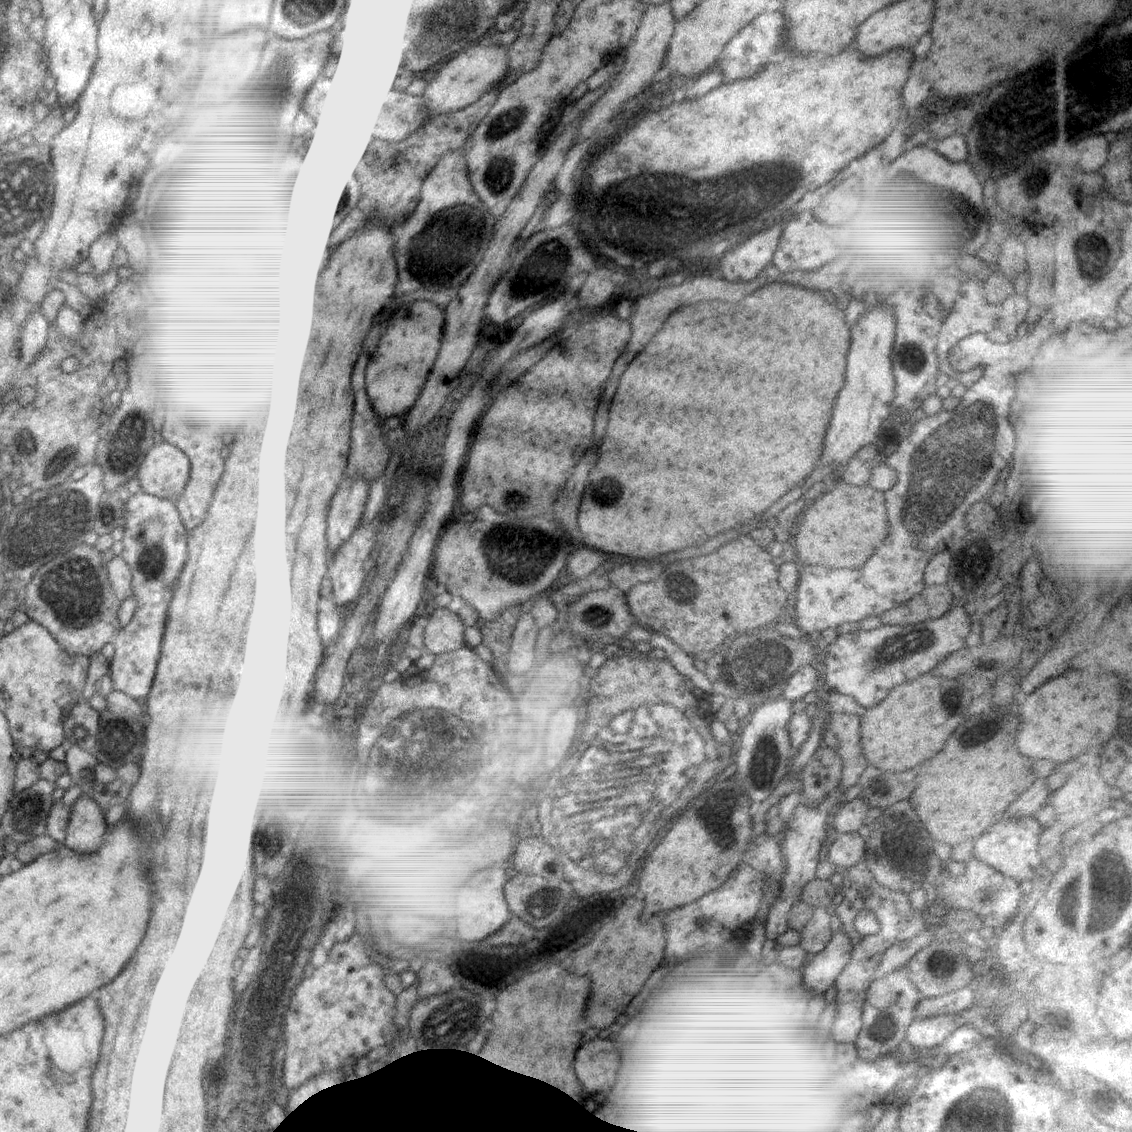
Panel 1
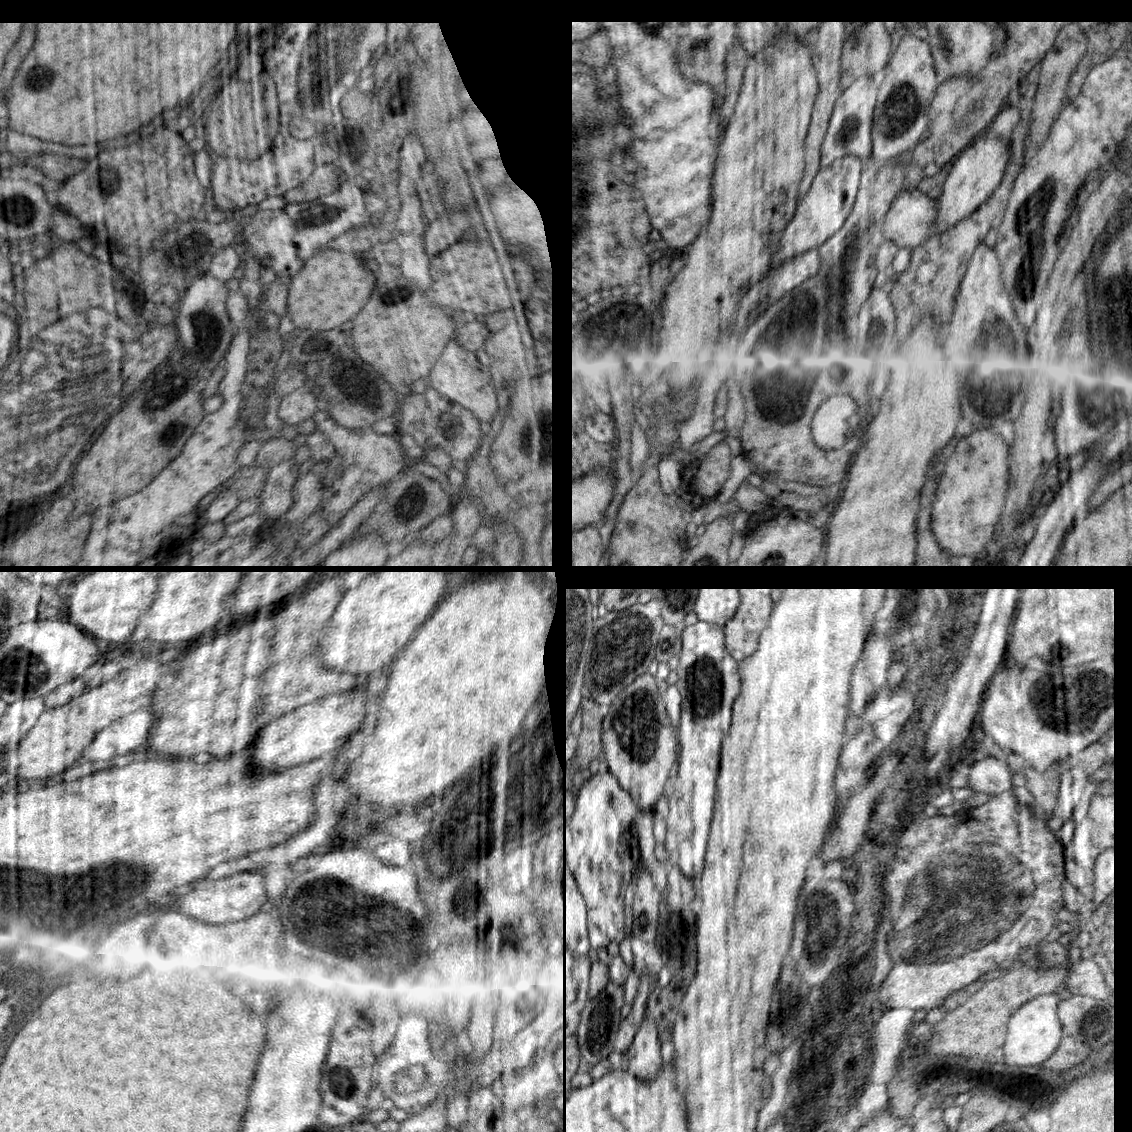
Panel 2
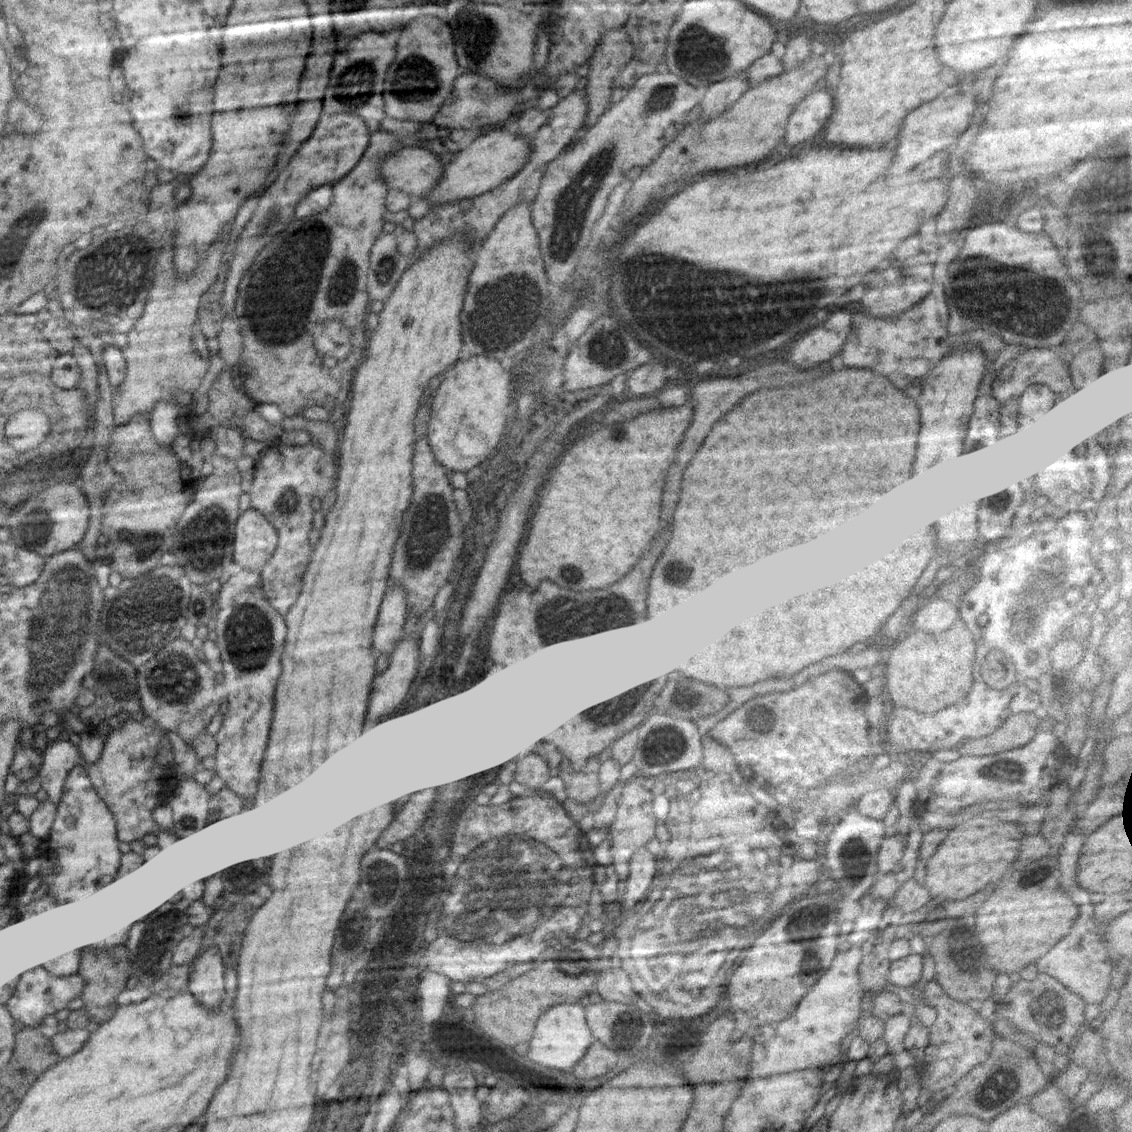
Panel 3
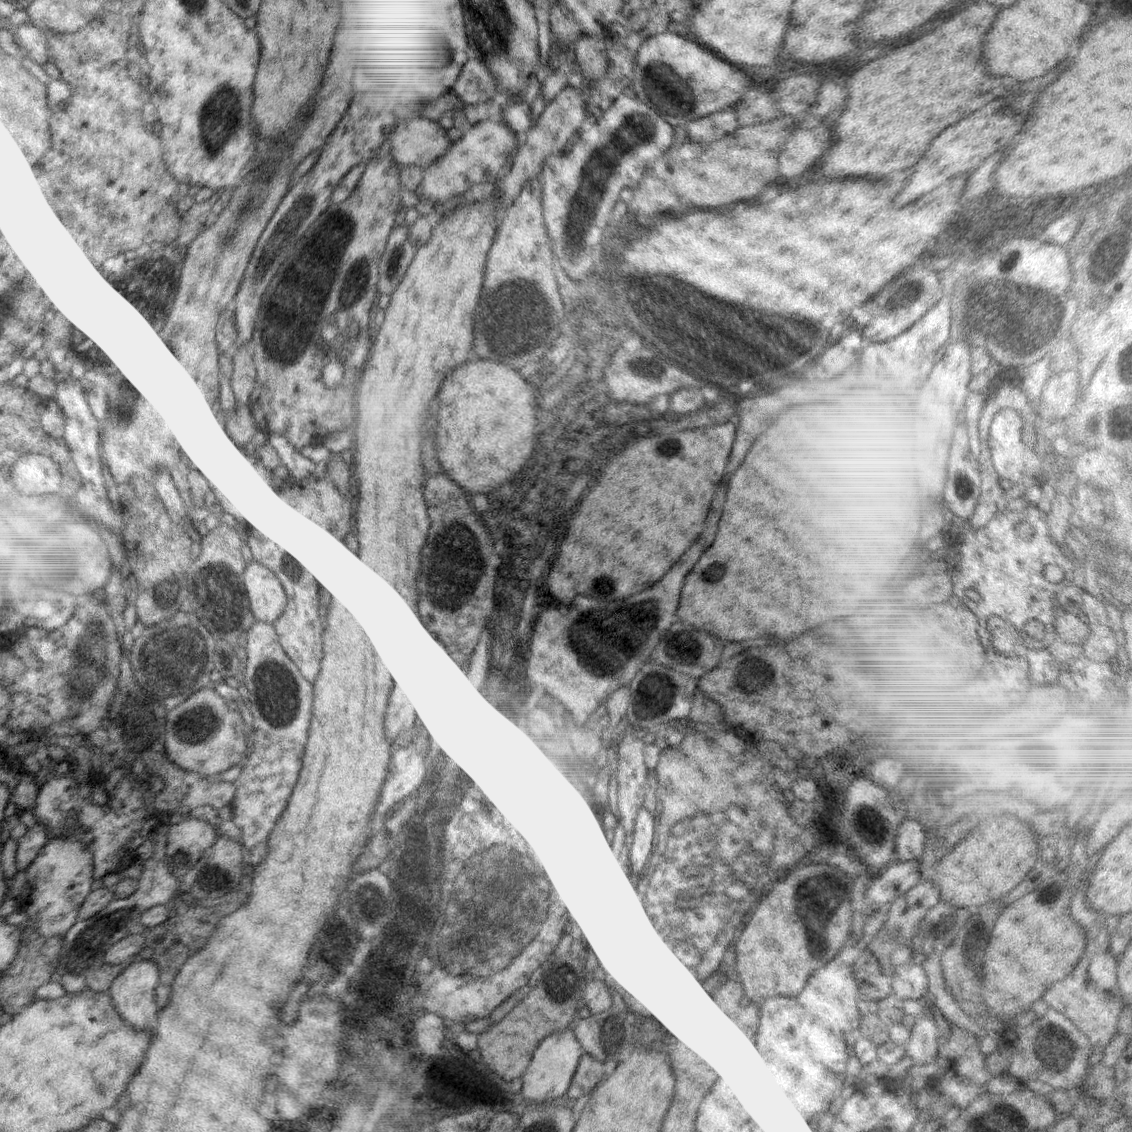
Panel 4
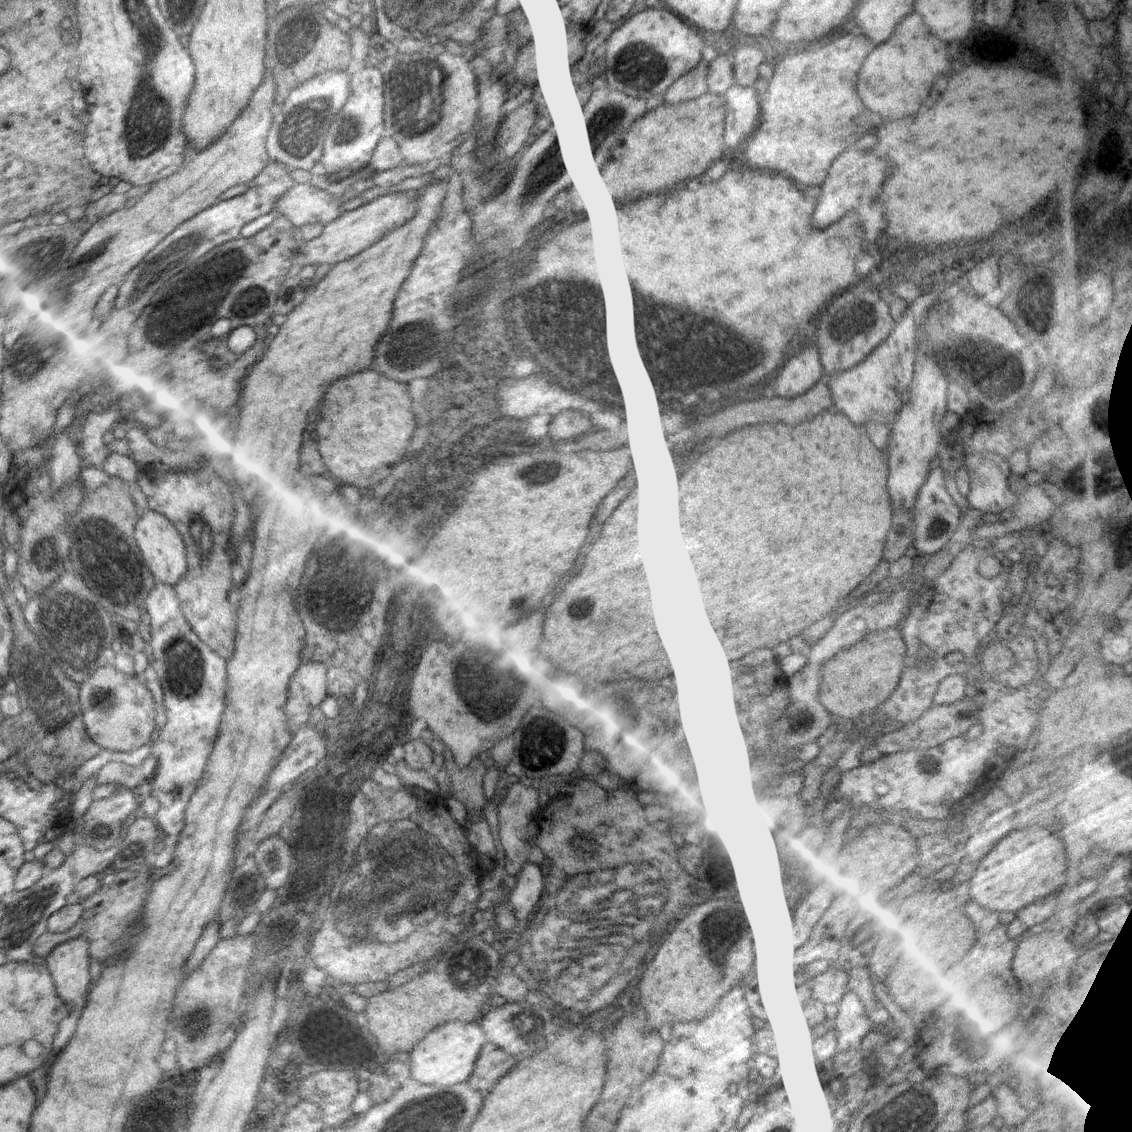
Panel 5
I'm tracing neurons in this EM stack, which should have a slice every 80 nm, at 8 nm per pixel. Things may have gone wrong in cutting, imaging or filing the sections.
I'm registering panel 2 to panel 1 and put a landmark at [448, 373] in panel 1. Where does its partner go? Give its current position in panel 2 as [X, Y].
[1013, 517]

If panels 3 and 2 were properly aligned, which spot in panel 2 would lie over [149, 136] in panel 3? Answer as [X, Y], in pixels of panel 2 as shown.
[653, 208]

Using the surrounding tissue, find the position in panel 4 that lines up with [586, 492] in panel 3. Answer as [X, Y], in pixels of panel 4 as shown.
[632, 505]

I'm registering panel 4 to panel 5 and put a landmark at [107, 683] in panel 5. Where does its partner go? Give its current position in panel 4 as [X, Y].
[202, 707]

